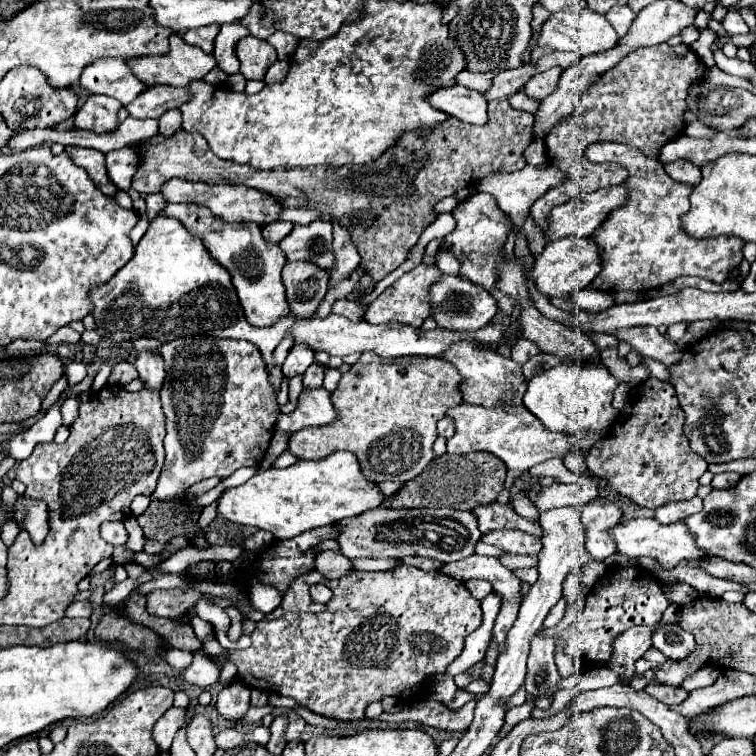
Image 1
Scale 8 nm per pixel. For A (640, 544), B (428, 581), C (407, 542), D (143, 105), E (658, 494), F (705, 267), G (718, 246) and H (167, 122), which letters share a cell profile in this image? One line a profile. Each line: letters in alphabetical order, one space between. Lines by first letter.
A
B
C
D
E
F G
H

